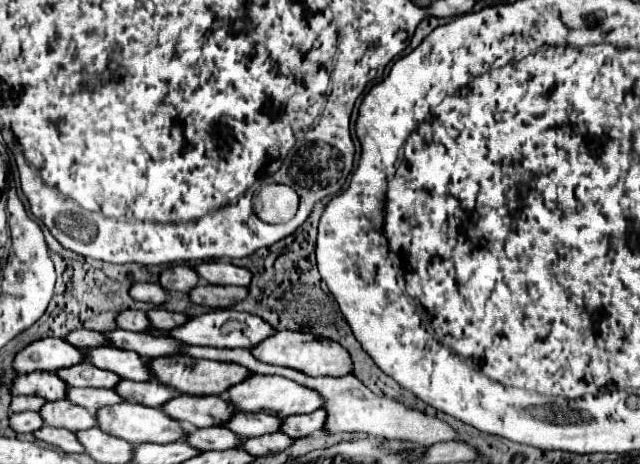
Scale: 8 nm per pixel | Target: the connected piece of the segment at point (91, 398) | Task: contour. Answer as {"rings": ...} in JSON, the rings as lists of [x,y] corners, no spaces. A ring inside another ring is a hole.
{"rings":[[[71,387],[71,393],[67,393],[67,399],[89,411],[99,411],[101,407],[123,403],[123,397],[113,389],[75,389]]]}

